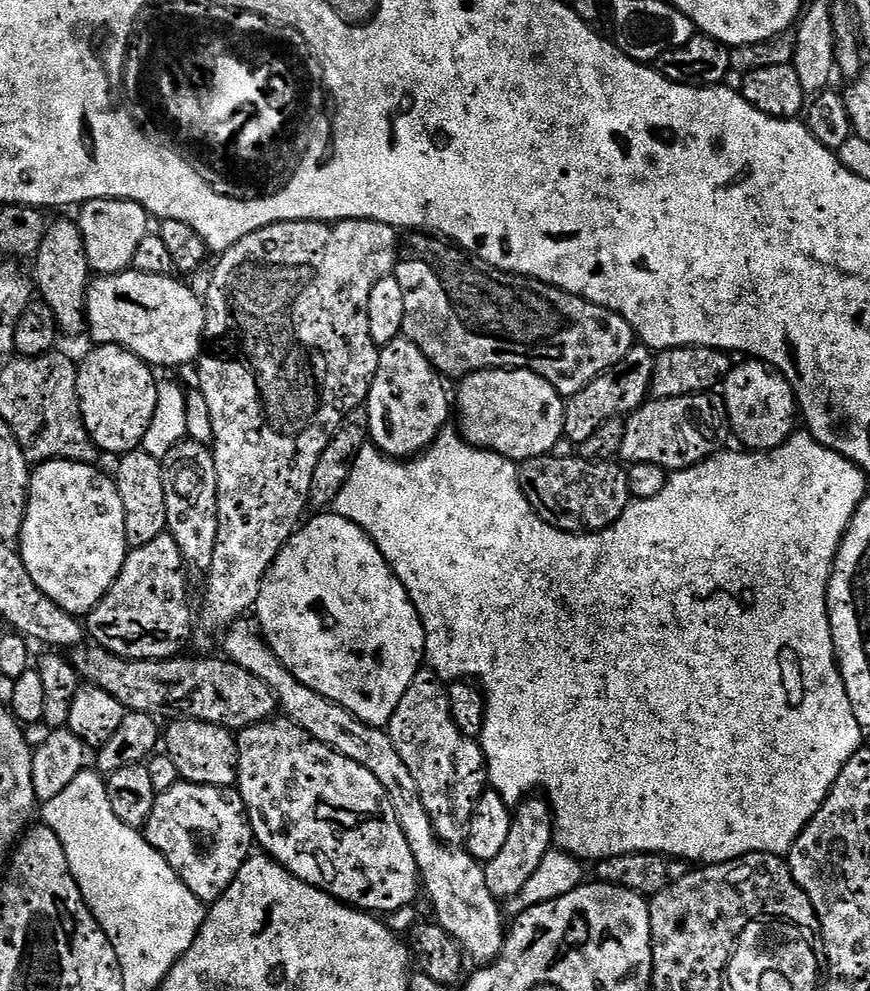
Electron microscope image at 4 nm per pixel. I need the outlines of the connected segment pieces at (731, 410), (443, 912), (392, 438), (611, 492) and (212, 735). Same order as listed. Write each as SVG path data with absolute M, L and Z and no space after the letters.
M749 359L748 364L737 363L722 382L722 399L728 411L728 426L733 437L741 440L743 447L753 451L776 451L787 443L795 433L794 424L798 422L796 394L789 380L776 368L763 361Z
M237 622L227 629L223 637L223 655L242 670L254 674L254 678L266 682L268 689L276 696L279 711L293 724L306 730L318 742L366 766L366 770L370 770L370 774L374 774L378 782L382 782L398 814L402 834L406 834L406 842L410 842L410 850L414 854L416 868L420 871L423 887L428 887L428 896L432 899L433 910L436 911L435 923L453 937L471 963L473 961L480 968L493 964L504 947L506 922L504 924L504 916L500 913L501 905L494 894L490 894L490 886L486 886L484 864L474 859L467 850L457 850L440 843L430 822L430 814L426 814L426 806L422 806L418 782L414 782L414 774L406 770L406 762L398 758L398 750L394 750L387 731L363 724L345 708L340 708L322 694L310 690L310 686L298 682L298 678L294 678L289 668L274 655L263 635L255 627L252 629L244 623Z
M401 338L383 345L380 369L366 405L371 443L393 458L416 458L427 452L449 427L450 392L444 389L444 384L445 377L436 371L413 340Z
M576 454L556 455L523 461L518 468L522 494L526 494L526 502L530 502L538 518L560 532L569 532L575 536L611 528L618 518L622 518L634 499L627 471L619 463L604 458L595 461L585 460Z
M173 720L167 727L162 736L162 744L165 749L168 747L168 756L181 781L225 790L237 783L240 755L236 736L229 729L197 720Z

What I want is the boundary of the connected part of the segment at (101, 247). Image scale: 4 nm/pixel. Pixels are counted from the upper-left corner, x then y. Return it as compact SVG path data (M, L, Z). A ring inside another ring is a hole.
M92 200L79 209L78 223L80 233L84 235L84 249L88 254L88 263L93 273L107 278L132 268L134 254L138 246L149 235L150 217L147 210L131 200Z

